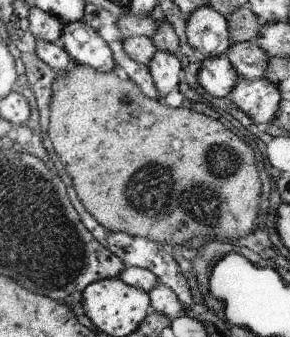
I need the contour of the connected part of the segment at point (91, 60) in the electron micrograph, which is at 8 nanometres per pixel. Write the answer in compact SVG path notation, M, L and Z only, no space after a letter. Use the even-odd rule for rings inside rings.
M82 20L68 22L62 26L64 30L58 44L66 50L72 62L90 66L100 72L110 72L114 68L112 48L100 38L100 34L92 26Z

